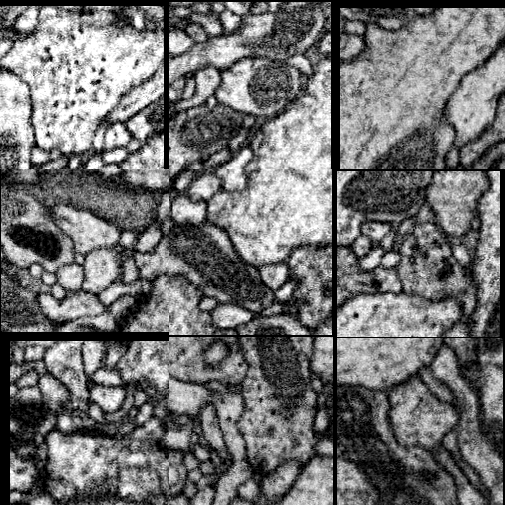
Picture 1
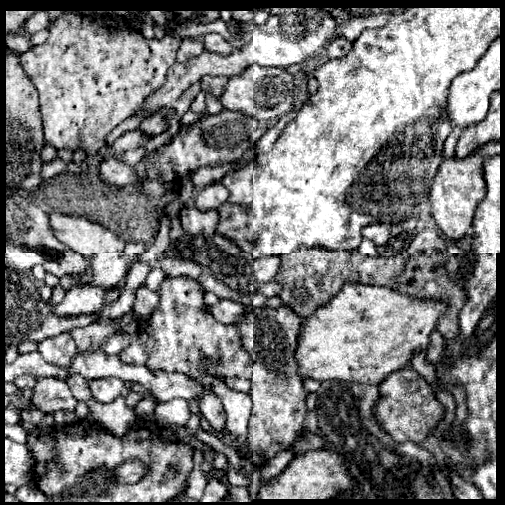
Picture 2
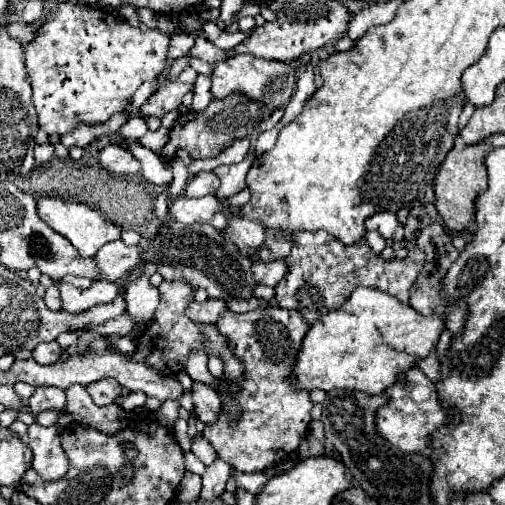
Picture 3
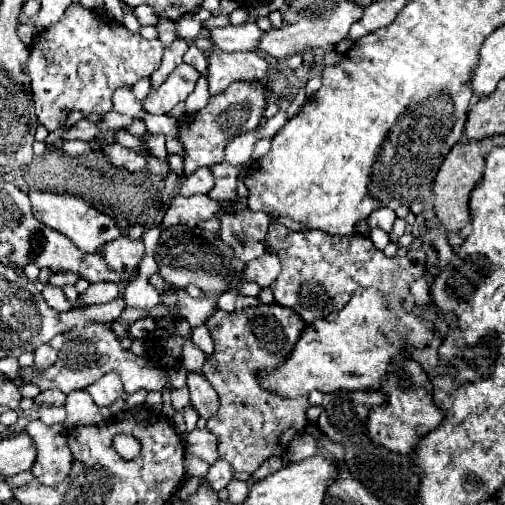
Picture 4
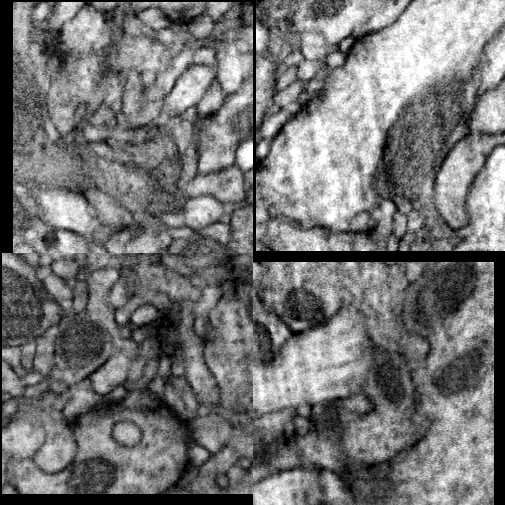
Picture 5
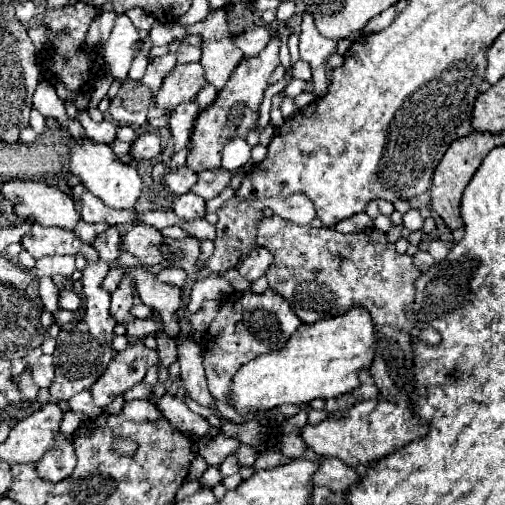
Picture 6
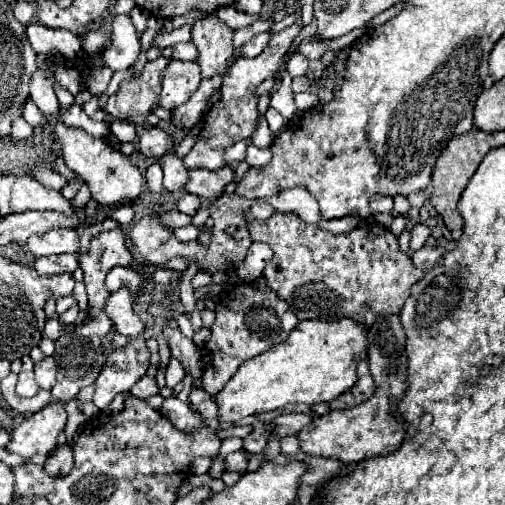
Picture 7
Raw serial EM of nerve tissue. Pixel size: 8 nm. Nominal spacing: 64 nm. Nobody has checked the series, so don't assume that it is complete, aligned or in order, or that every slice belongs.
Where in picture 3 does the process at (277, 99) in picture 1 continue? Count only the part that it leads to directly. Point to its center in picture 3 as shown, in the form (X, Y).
(270, 83)

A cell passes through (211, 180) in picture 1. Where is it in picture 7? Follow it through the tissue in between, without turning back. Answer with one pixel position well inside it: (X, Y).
(176, 177)

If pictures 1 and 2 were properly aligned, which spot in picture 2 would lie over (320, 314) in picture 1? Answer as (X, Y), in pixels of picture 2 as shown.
(315, 309)

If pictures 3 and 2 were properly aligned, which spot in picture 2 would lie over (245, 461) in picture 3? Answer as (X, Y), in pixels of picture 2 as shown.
(249, 457)

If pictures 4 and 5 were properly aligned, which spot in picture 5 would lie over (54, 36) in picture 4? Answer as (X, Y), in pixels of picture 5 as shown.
(66, 38)

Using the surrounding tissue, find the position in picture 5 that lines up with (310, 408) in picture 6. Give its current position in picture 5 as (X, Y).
(298, 417)

